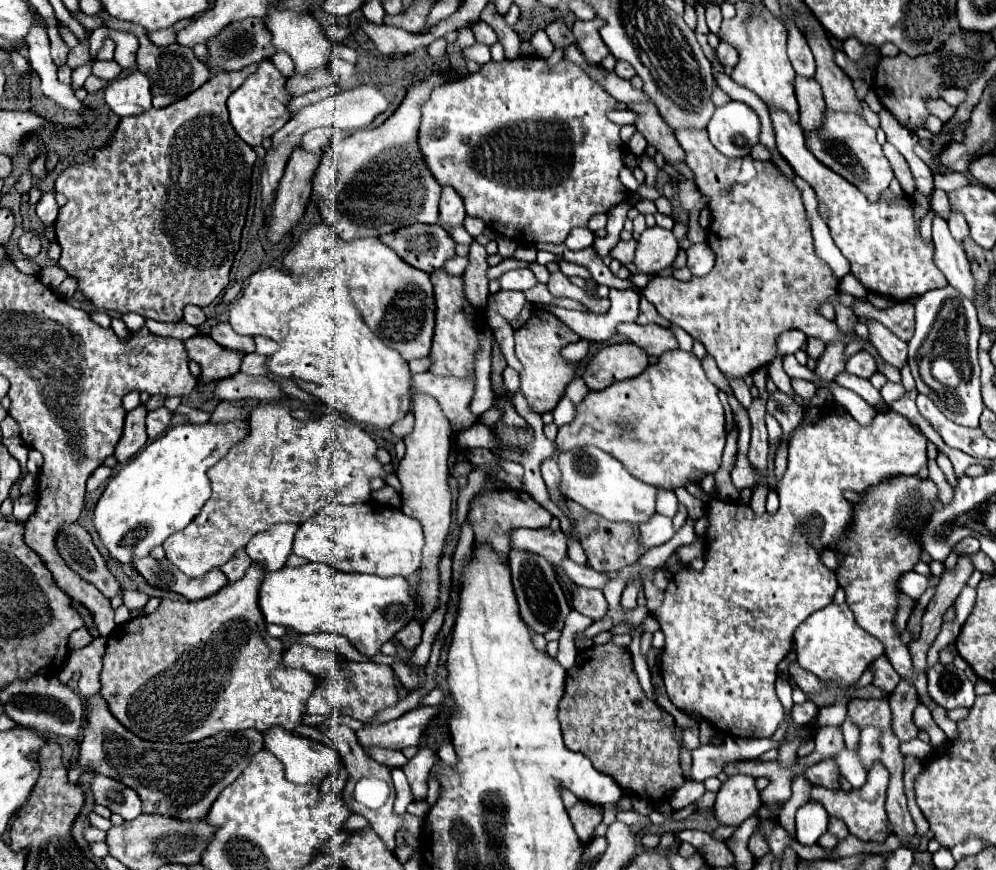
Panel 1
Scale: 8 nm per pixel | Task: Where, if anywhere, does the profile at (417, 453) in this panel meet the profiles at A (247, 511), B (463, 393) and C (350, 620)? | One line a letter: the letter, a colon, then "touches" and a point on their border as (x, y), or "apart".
A: touches (399, 482)
B: touches (440, 407)
C: touches (419, 603)

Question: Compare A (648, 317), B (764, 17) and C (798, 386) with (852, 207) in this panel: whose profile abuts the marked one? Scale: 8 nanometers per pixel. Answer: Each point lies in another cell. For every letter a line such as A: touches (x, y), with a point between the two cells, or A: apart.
A: apart
B: touches (787, 113)
C: apart

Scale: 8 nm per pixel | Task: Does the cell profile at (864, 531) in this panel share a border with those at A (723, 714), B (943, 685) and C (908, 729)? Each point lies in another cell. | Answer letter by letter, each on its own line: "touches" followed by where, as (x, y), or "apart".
A: touches (889, 477)
B: touches (928, 691)
C: touches (913, 687)

